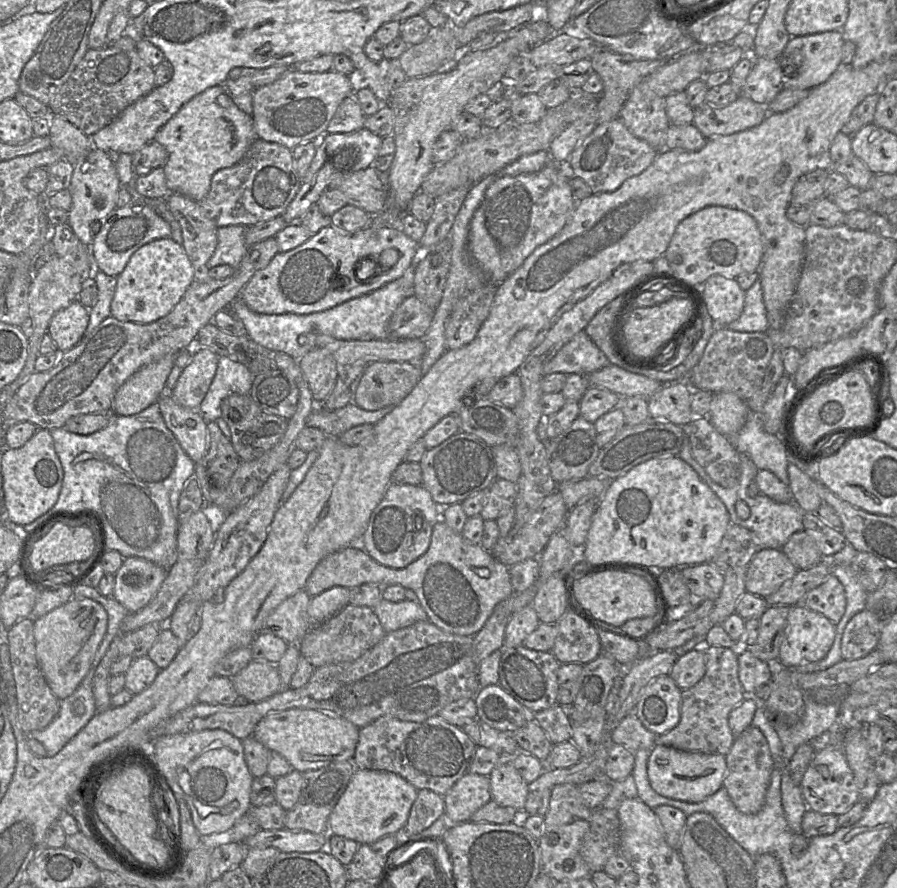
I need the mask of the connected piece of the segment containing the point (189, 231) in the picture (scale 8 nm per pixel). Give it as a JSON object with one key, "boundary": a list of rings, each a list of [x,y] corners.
{"boundary":[[[169,193],[165,200],[181,227],[182,245],[192,263],[194,281],[208,282],[211,276],[207,262],[218,243],[218,226],[199,202],[185,195]]]}

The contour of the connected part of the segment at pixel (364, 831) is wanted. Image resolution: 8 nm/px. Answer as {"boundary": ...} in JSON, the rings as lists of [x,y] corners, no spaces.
{"boundary":[[[356,769],[328,817],[328,834],[354,840],[360,845],[371,845],[387,835],[394,835],[406,824],[411,807],[417,798],[417,791],[412,784],[395,773]]]}

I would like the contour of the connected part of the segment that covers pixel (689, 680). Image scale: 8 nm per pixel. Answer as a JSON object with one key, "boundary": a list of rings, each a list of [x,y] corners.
{"boundary":[[[704,647],[680,655],[671,668],[669,676],[676,685],[685,690],[698,683],[706,672]]]}

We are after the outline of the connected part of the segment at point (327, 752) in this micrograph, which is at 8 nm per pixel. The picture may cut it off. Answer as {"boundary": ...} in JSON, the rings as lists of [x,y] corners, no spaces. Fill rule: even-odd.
{"boundary":[[[290,708],[270,713],[256,725],[253,737],[283,756],[299,772],[318,770],[332,763],[351,760],[359,738],[359,728],[334,714],[314,709]]]}

